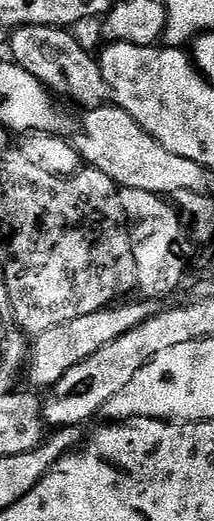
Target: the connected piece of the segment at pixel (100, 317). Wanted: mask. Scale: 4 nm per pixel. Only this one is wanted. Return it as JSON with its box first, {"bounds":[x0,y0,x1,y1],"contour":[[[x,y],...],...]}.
{"bounds":[26,301,158,389],"contour":[[[141,301],[142,303],[117,302],[115,305],[106,306],[101,311],[86,313],[76,319],[66,320],[54,328],[46,329],[45,332],[37,334],[30,347],[30,362],[26,367],[26,379],[33,383],[33,388],[45,387],[51,389],[74,365],[86,361],[102,345],[110,341],[116,341],[122,337],[122,333],[128,333],[138,325],[145,323],[147,319],[156,314],[158,307],[155,302]]]}

